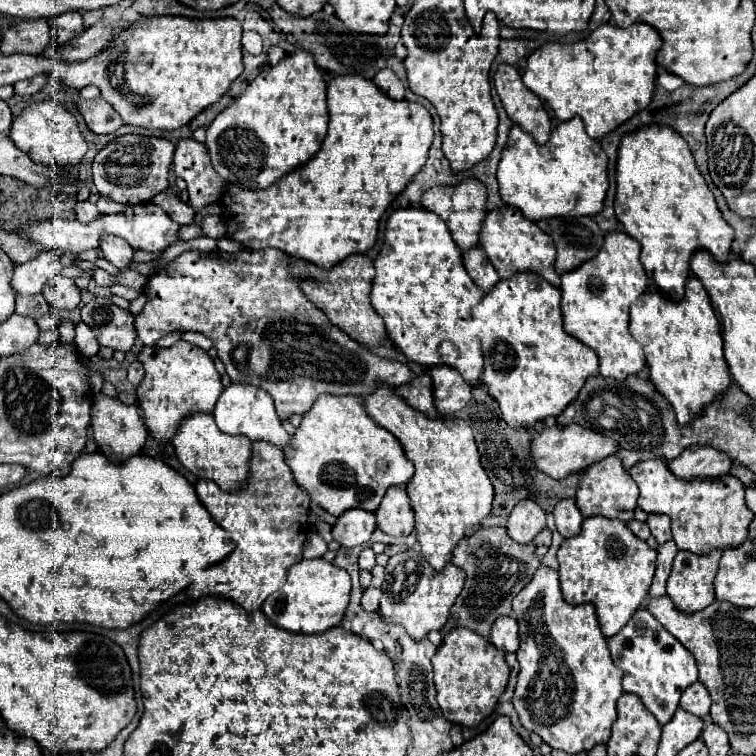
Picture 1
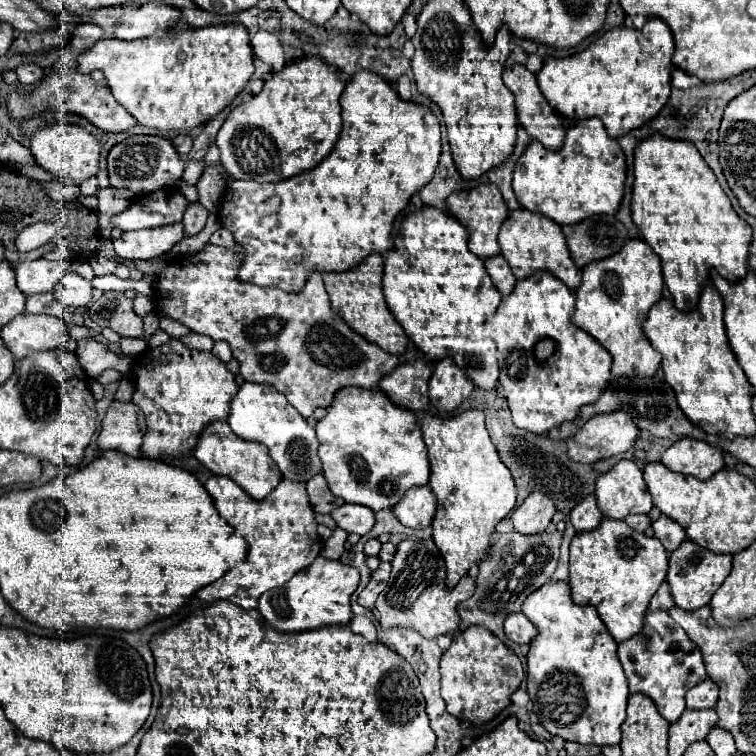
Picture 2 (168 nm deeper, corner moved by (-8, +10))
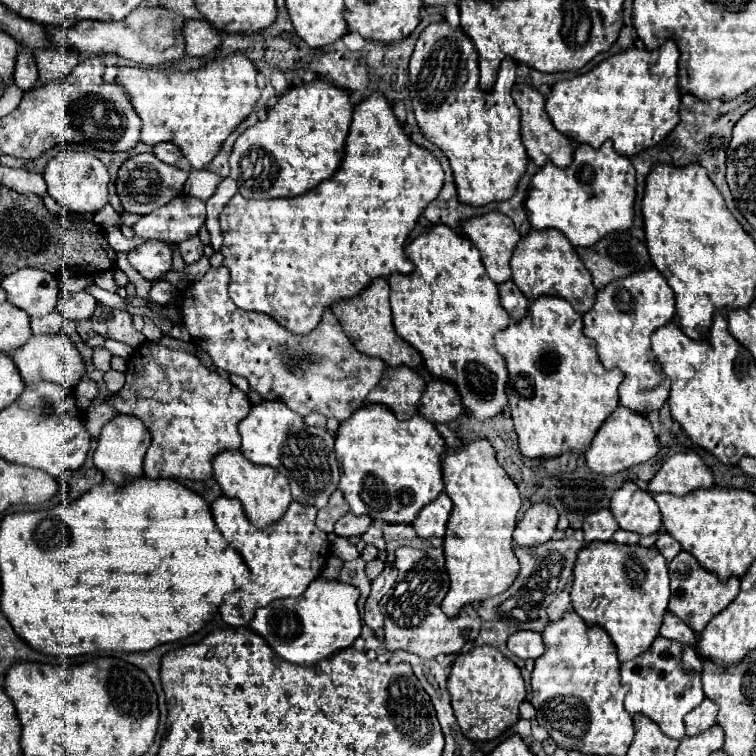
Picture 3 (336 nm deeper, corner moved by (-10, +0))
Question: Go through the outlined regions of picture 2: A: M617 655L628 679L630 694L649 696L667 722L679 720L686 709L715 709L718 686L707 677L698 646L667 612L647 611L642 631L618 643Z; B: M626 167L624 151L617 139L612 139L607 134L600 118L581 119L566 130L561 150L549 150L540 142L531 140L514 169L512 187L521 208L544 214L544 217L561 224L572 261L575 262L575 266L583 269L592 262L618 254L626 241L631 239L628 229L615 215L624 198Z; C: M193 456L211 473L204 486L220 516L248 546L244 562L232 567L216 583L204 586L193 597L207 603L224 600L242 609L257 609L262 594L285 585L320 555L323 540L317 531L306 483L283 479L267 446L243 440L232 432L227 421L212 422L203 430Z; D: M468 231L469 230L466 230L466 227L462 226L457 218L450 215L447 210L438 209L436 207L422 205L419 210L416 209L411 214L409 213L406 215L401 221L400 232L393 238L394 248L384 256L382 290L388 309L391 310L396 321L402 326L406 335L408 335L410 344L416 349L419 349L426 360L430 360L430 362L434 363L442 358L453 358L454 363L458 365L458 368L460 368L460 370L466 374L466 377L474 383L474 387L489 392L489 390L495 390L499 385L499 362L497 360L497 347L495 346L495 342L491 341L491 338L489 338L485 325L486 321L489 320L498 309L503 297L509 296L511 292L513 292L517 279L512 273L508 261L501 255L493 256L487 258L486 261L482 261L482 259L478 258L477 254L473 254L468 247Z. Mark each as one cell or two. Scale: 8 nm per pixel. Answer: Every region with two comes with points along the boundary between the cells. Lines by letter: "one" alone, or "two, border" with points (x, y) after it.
A: two, border (706, 676), (684, 695), (684, 705), (686, 708)
B: two, border (614, 215), (608, 213), (590, 214), (581, 221), (561, 225)
C: two, border (211, 475), (225, 475), (233, 479), (257, 500), (264, 498), (282, 478)
D: two, border (484, 261), (483, 266), (488, 277), (497, 291), (503, 296)

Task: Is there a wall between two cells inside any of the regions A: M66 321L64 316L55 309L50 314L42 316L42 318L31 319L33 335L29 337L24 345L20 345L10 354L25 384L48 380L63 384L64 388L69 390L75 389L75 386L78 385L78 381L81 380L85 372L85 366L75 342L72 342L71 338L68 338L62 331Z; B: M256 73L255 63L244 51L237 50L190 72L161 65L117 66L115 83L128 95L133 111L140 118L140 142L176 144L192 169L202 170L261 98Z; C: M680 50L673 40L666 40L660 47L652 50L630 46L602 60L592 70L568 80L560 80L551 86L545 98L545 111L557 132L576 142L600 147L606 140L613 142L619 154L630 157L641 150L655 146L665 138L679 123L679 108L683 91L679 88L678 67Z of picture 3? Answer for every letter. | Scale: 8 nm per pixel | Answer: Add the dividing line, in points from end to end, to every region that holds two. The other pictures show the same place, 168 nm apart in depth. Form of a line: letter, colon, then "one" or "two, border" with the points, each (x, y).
A: two, border (61, 331), (47, 333), (33, 334)
B: one
C: one

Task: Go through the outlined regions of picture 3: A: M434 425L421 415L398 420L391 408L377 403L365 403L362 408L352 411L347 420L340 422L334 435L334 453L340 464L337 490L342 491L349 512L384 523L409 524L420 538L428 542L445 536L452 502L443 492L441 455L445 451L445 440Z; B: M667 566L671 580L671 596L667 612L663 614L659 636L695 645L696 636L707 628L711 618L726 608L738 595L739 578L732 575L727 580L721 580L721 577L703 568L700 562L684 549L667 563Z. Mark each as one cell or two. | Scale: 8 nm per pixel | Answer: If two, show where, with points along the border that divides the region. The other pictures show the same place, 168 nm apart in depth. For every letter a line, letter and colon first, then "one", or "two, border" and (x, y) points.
A: two, border (442, 490), (415, 516), (411, 524)
B: two, border (667, 611), (675, 613), (696, 635)

